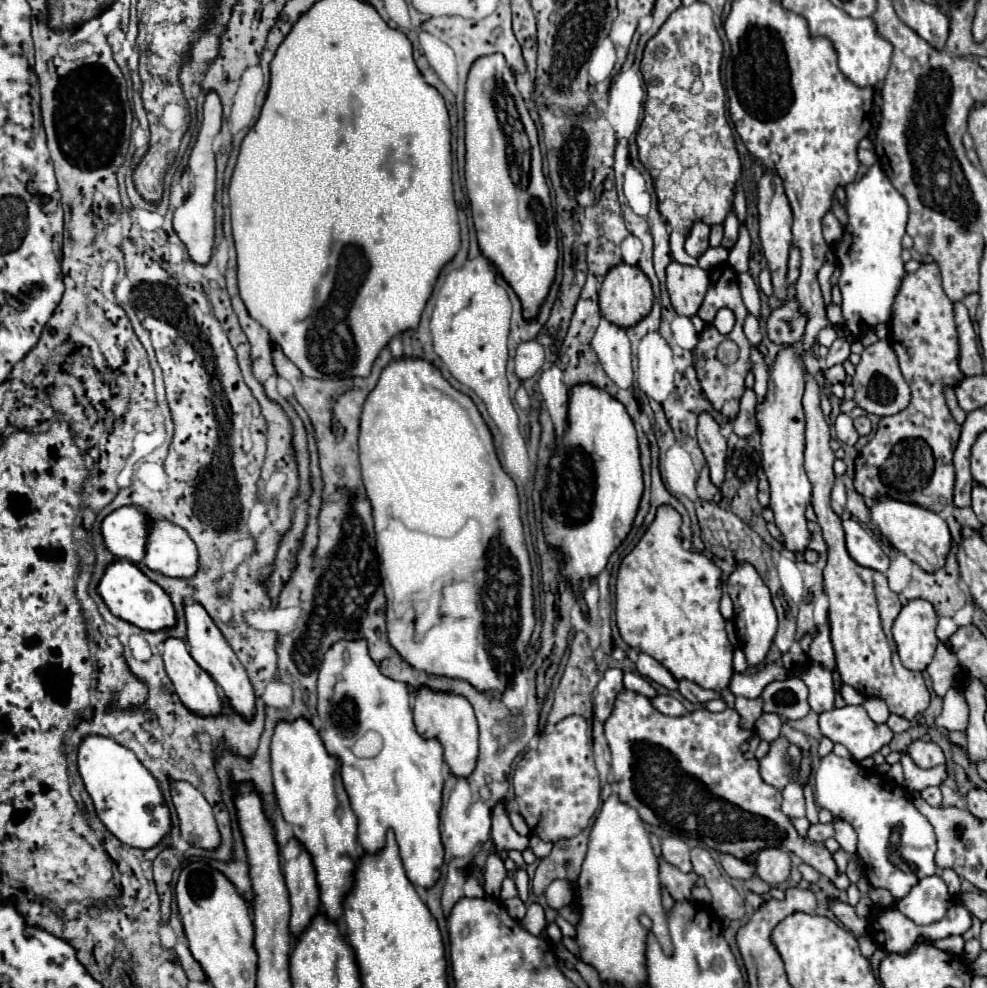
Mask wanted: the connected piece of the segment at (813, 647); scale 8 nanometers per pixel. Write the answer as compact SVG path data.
M824 626L824 630L814 636L814 640L810 644L810 658L816 660L818 664L822 664L826 670L836 668L834 650L832 650L832 642L830 642L830 628L828 626Z

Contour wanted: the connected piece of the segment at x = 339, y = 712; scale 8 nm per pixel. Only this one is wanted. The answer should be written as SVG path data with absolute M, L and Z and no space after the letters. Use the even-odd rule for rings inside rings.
M340 640L328 650L318 674L318 718L320 738L328 754L340 760L340 776L350 806L358 816L358 842L364 852L380 852L386 844L386 830L392 828L408 880L432 888L444 862L440 808L445 761L440 742L424 740L414 728L408 686L380 674L378 666L368 658L364 640ZM368 730L382 736L384 748L376 758L356 758L350 746Z

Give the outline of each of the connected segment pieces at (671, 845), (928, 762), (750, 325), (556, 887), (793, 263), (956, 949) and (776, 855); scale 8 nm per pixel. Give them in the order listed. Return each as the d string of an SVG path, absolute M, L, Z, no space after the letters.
M668 836L662 840L662 858L682 872L690 872L690 848L678 836Z
M914 740L908 746L908 754L910 758L920 766L920 768L934 768L938 764L944 764L944 754L940 750L938 744L934 742L922 742L922 740Z
M748 316L746 322L744 322L744 334L750 342L752 348L758 348L762 344L762 334L760 334L760 326L758 326L758 320L754 316Z
M554 880L546 888L546 904L554 910L560 910L572 902L572 882L570 880Z
M792 246L790 250L790 260L788 260L788 282L794 284L800 276L800 250Z
M948 936L944 940L936 940L934 946L940 948L940 950L944 950L944 952L952 952L952 954L958 956L964 950L964 938L962 936Z
M764 848L758 852L756 858L756 874L768 882L770 886L776 886L784 882L790 876L790 856L788 852L780 848Z

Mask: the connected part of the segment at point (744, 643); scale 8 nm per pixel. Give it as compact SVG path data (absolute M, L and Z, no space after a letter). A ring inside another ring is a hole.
M736 564L734 572L730 574L728 582L724 584L724 590L734 602L734 618L732 620L734 620L736 630L738 630L740 648L746 654L746 662L750 666L758 666L766 660L766 654L772 646L776 626L778 626L776 610L774 610L772 598L770 598L770 590L750 564Z

